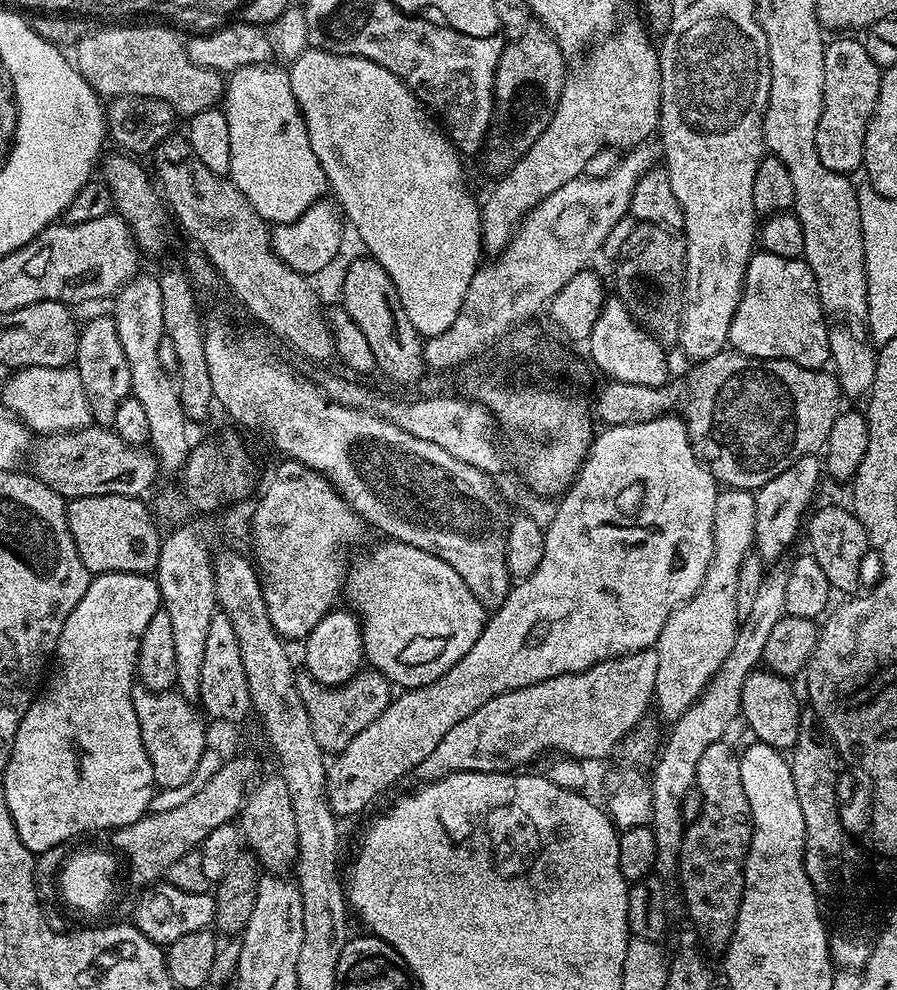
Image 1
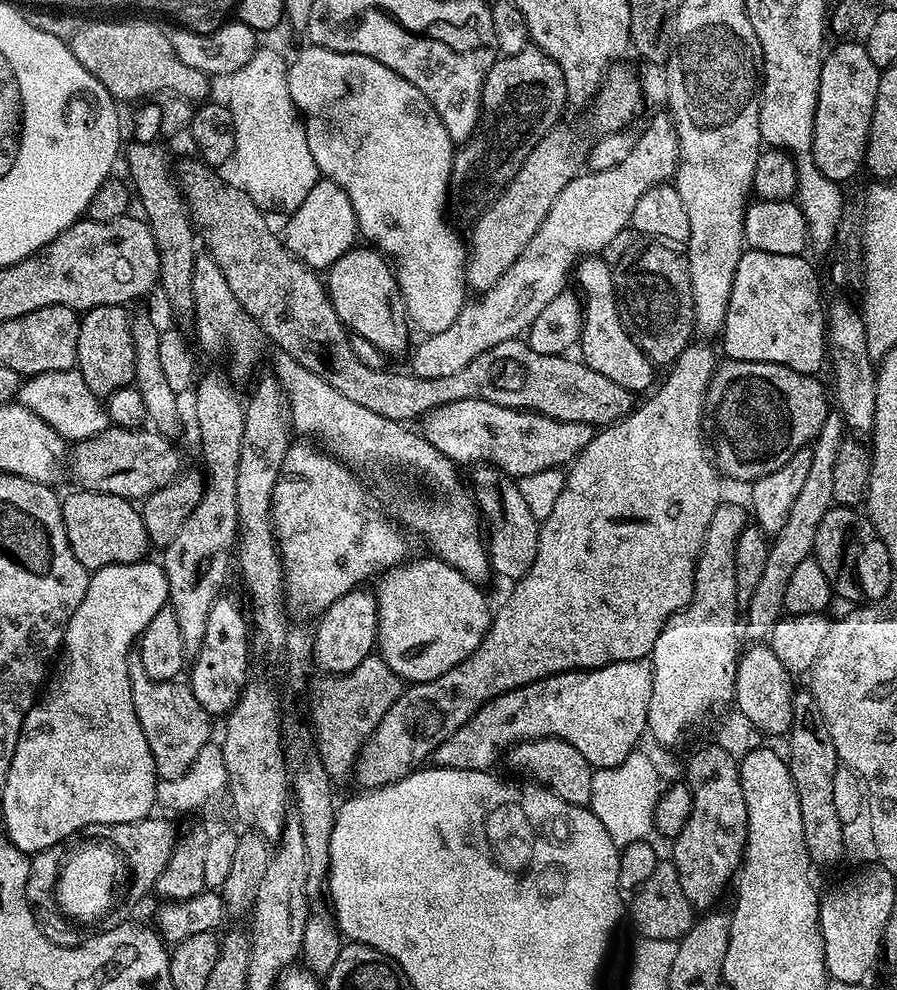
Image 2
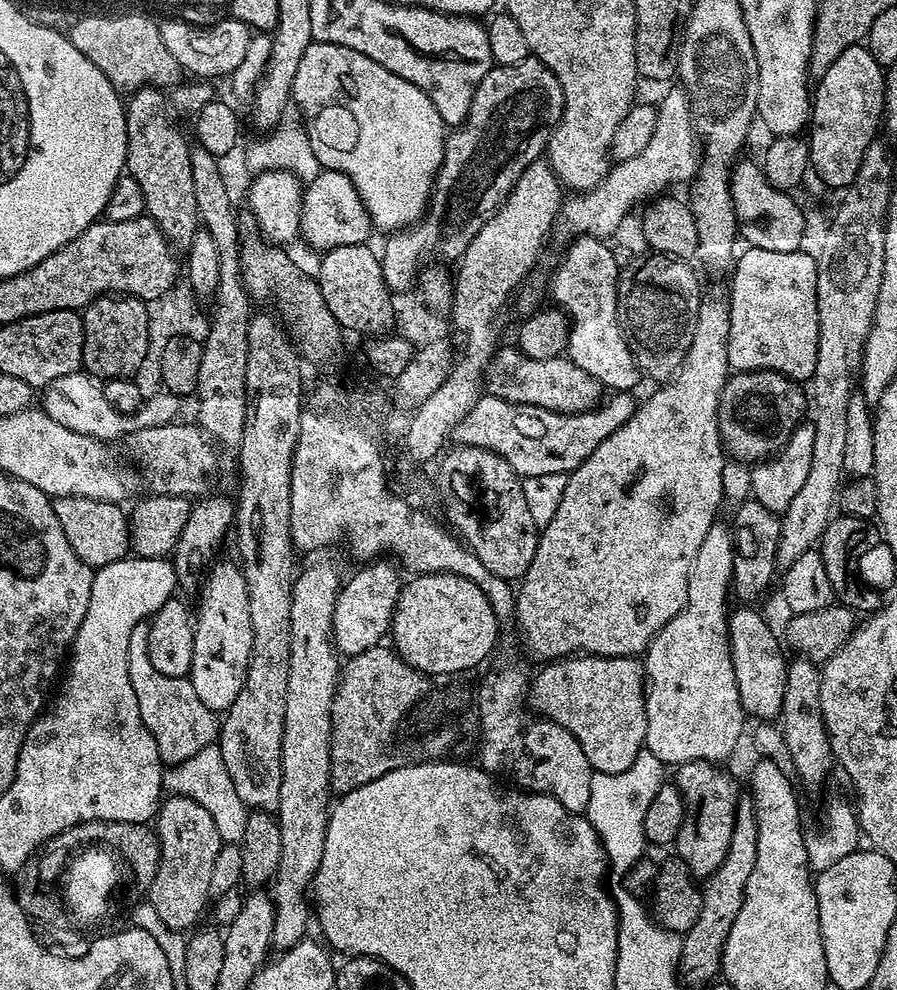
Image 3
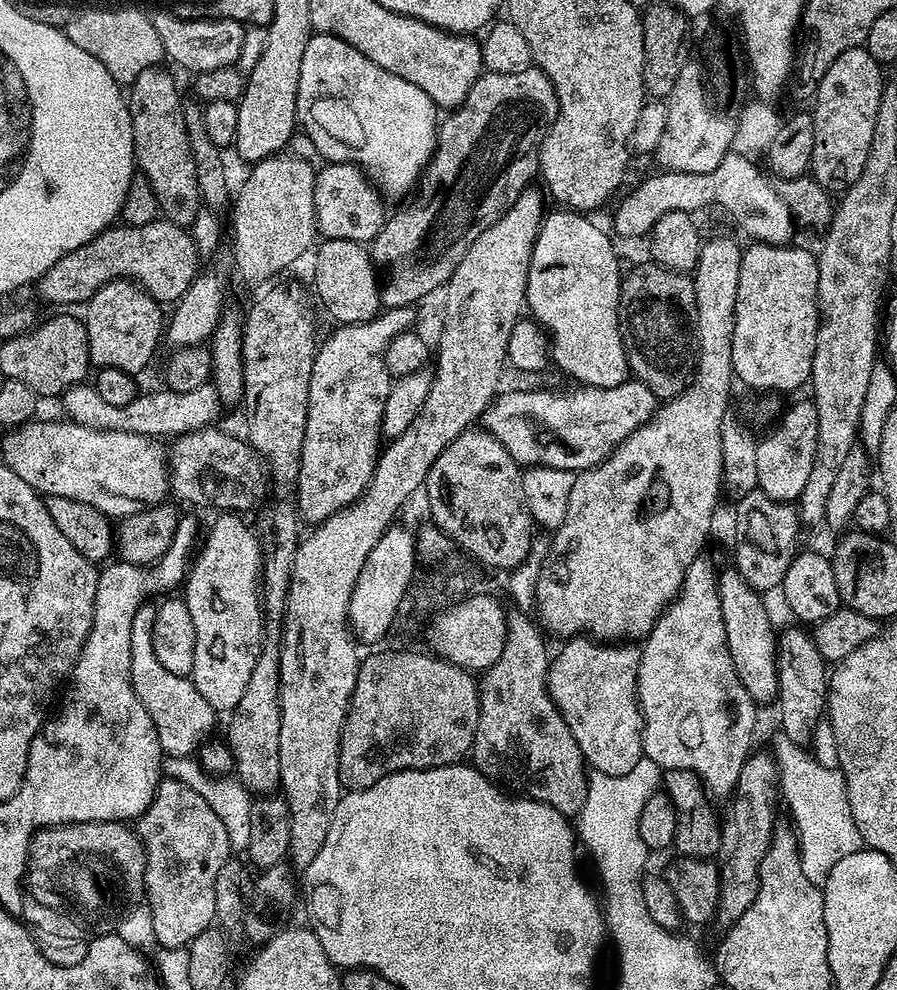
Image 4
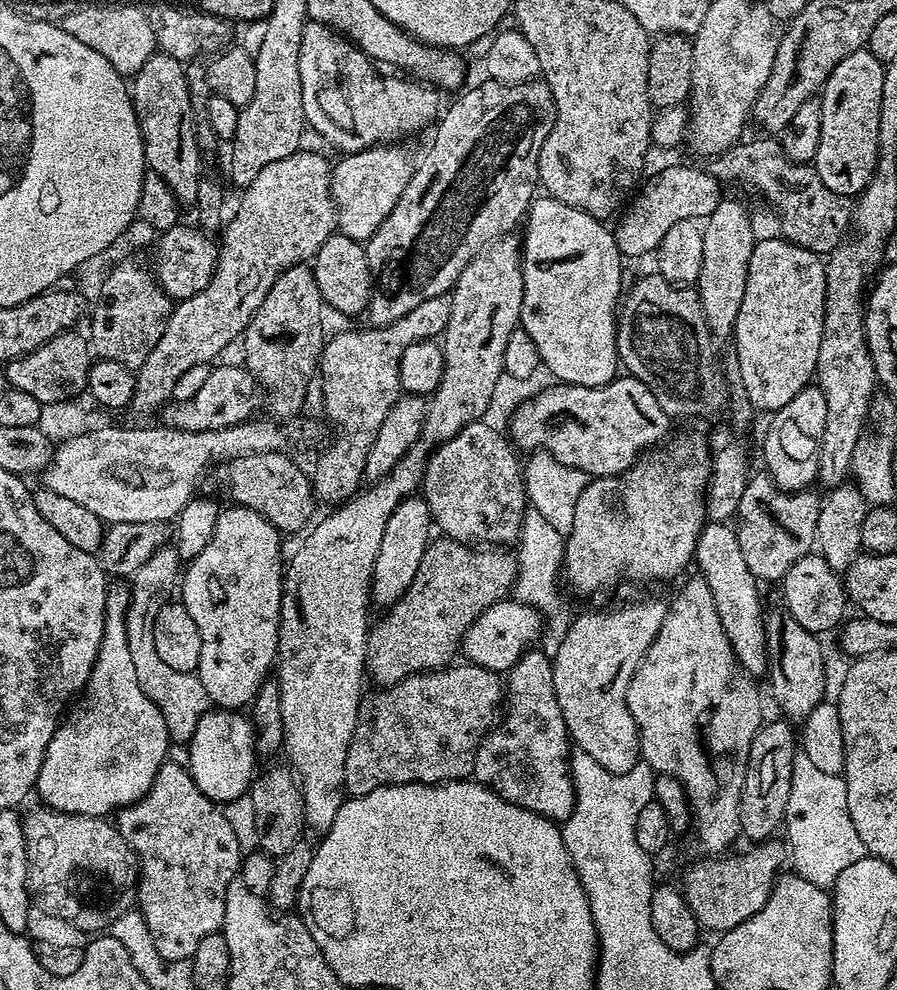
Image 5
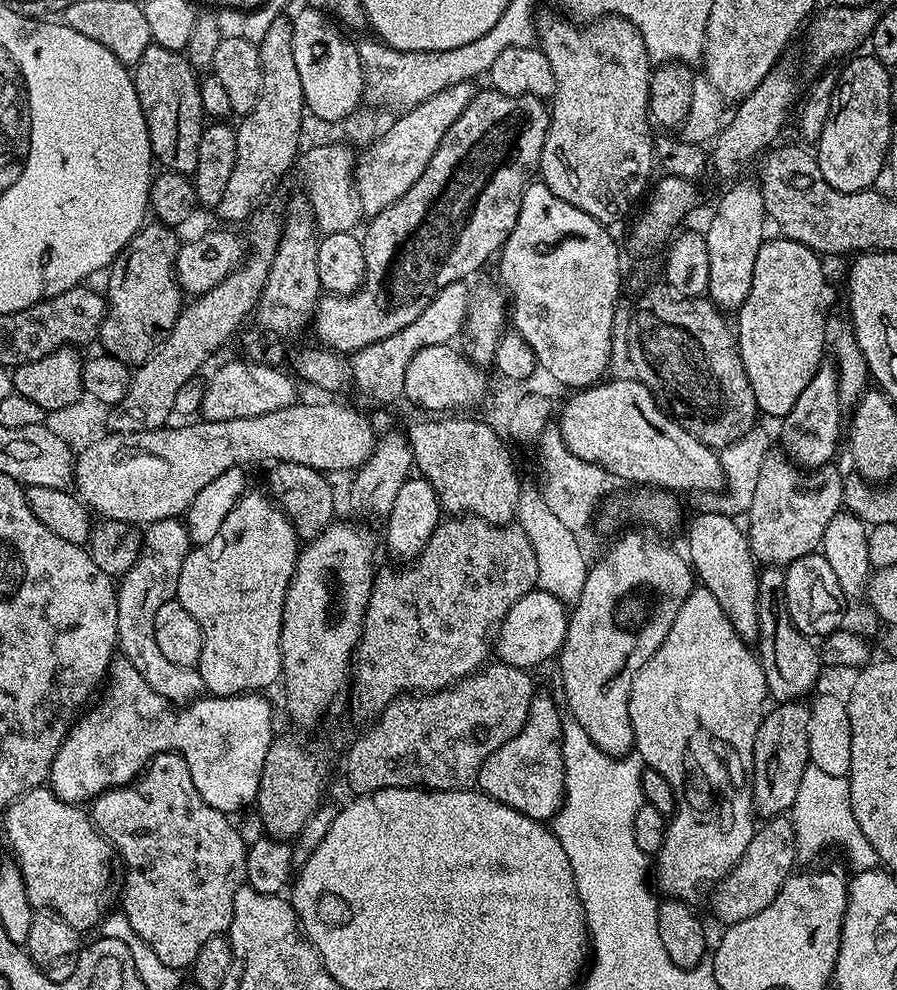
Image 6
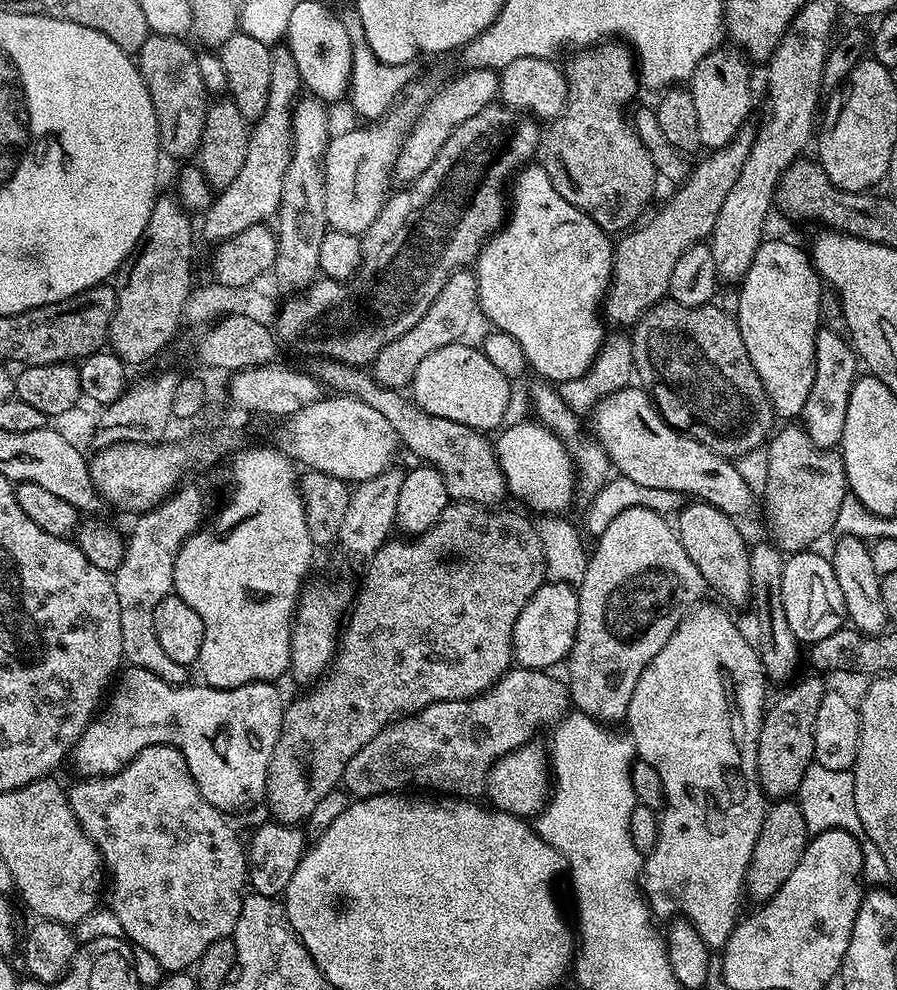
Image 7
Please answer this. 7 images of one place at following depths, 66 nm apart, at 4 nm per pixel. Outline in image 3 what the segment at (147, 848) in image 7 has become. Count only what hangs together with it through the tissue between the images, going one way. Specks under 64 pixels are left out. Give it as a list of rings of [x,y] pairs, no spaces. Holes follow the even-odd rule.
[[[169,795],[167,799],[165,804],[163,801],[159,805],[154,817],[154,831],[160,840],[160,861],[154,874],[154,882],[148,888],[146,900],[154,906],[154,910],[158,910],[167,928],[192,930],[201,923],[200,915],[213,895],[210,877],[222,841],[218,828],[205,807],[192,798],[180,795]]]

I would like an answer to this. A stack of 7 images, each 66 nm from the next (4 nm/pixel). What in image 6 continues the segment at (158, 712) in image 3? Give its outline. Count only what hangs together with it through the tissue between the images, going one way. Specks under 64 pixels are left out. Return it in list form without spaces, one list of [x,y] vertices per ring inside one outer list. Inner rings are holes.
[[[183,519],[159,520],[147,525],[142,532],[142,543],[134,566],[119,577],[116,590],[118,602],[118,630],[116,643],[119,651],[130,662],[134,662],[134,670],[150,682],[150,686],[162,698],[171,700],[173,705],[184,706],[205,695],[199,667],[187,668],[177,666],[162,654],[158,642],[154,638],[154,614],[158,614],[161,606],[176,599],[178,578],[182,574],[182,562],[186,562],[190,551],[188,526]]]

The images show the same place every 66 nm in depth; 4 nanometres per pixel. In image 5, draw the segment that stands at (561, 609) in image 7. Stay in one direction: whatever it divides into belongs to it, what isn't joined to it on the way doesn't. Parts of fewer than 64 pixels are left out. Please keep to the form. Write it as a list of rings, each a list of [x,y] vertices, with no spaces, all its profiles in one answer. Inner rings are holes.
[[[505,598],[490,606],[466,630],[462,652],[463,655],[468,655],[465,657],[473,664],[491,672],[507,674],[522,653],[529,651],[541,639],[541,633],[545,628],[545,617],[538,609],[521,604],[515,598]]]

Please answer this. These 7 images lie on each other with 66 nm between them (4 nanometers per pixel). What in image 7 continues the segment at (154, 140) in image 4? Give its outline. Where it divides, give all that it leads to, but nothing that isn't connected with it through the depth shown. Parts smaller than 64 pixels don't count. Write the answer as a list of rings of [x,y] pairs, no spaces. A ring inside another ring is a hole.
[[[150,34],[146,42],[142,42],[138,53],[138,67],[146,86],[150,90],[150,98],[154,102],[154,110],[158,118],[158,130],[160,131],[160,146],[165,153],[172,156],[197,155],[202,138],[202,130],[206,122],[206,114],[210,107],[210,97],[202,82],[202,70],[198,66],[196,57],[197,49],[188,45],[187,39],[178,36],[157,36]]]

